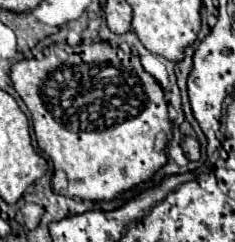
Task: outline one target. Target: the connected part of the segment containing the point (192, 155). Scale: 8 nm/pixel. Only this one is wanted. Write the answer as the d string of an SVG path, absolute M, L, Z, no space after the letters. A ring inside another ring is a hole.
M191 136L183 138L183 142L181 142L181 148L183 148L183 152L185 152L185 156L187 156L189 160L199 160L199 156L201 156L201 150L199 150L199 142L197 142L195 138L191 138Z

